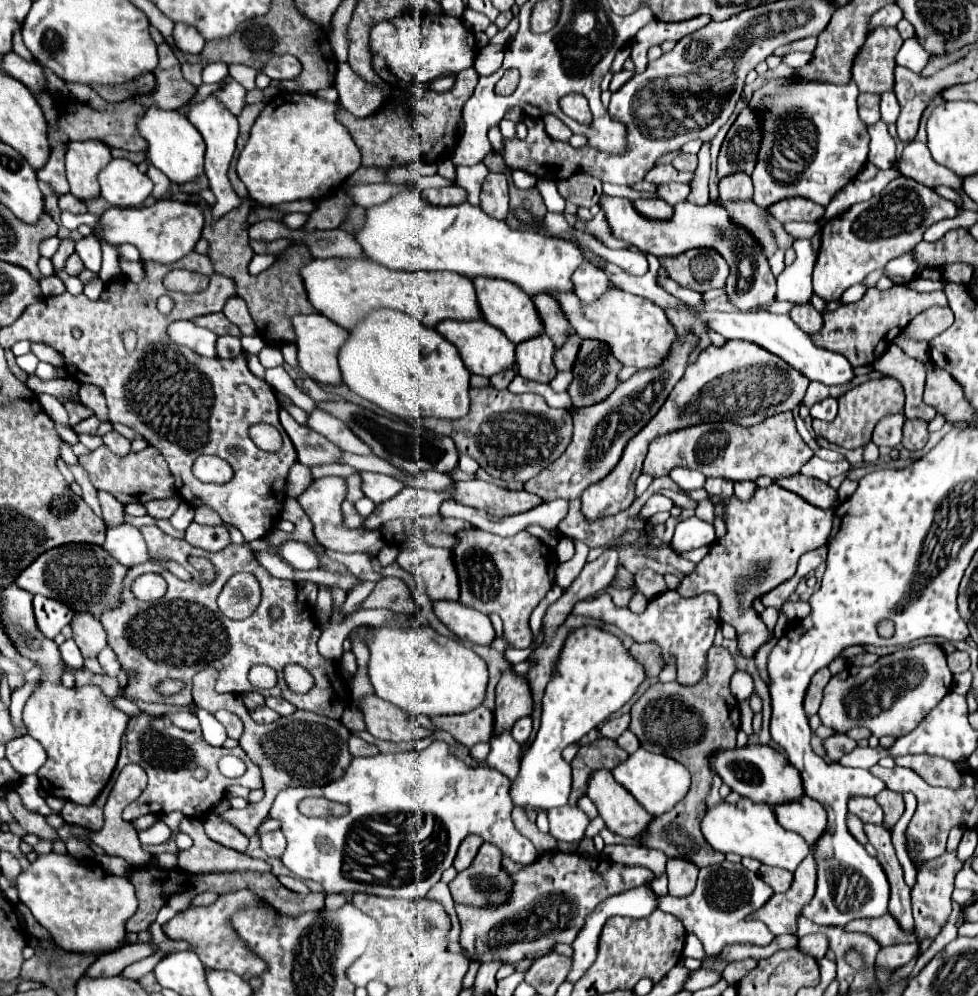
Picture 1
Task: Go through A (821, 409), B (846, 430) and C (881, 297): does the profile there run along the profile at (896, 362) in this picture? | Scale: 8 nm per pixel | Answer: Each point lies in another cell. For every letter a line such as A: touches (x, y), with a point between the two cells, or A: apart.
A: apart
B: touches (901, 386)
C: touches (883, 353)

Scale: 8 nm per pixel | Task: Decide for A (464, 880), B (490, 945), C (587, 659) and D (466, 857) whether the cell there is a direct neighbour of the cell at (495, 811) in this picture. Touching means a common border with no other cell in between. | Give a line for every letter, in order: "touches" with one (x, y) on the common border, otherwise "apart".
A: touches (495, 846)
B: touches (531, 862)
C: touches (511, 795)
D: touches (464, 840)

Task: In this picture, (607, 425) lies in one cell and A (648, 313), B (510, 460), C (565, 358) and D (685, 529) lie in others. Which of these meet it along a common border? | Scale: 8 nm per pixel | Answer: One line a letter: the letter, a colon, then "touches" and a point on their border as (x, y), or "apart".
A: touches (664, 362)
B: touches (564, 450)
C: apart
D: apart

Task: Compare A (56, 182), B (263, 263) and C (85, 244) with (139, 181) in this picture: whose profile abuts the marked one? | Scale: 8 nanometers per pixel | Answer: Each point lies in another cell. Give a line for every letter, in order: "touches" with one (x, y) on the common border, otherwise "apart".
A: apart
B: apart
C: apart

